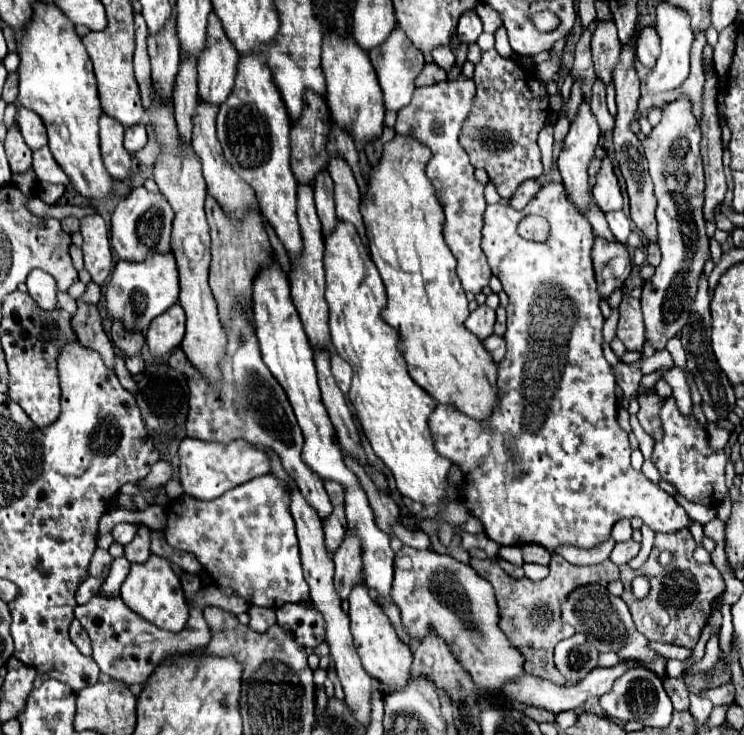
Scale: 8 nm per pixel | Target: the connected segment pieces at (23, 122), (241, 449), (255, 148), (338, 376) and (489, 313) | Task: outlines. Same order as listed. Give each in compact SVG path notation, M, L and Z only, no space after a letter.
M19 106L15 122L17 122L17 128L21 130L21 134L31 150L37 150L47 144L47 132L45 132L43 120L33 110Z
M185 438L179 446L179 482L185 494L197 500L215 500L227 490L255 478L269 474L269 460L267 454L257 450L253 444L243 440L235 440L227 446L215 442L203 442L195 438Z
M261 56L239 60L239 76L231 96L217 114L217 138L231 168L255 188L261 212L283 242L289 260L295 262L303 254L303 238L297 222L297 180L291 172L291 120L287 108L271 80L271 70Z
M333 352L333 354L331 354L331 370L333 370L333 376L335 376L335 380L337 380L337 386L341 388L343 394L347 394L349 388L351 388L353 366L351 366L347 360L343 360L339 354Z
M485 304L479 306L477 310L473 310L465 322L467 330L473 332L479 340L485 340L487 336L493 334L493 324L495 324L495 310L491 310Z

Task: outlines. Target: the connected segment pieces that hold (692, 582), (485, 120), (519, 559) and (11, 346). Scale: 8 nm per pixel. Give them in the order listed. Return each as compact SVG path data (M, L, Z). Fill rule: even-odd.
M687 528L669 532L669 534L657 532L649 560L639 570L631 570L629 566L623 566L621 582L623 582L625 590L621 594L621 600L629 606L637 630L641 634L645 634L649 640L693 648L711 614L711 604L713 604L715 596L719 596L725 590L725 582L723 582L719 570L713 564L697 564L691 556L693 548L695 548L695 540ZM663 550L669 550L677 556L677 566L671 572L663 570L657 562L657 556ZM639 574L645 574L651 580L651 594L645 600L637 600L631 594L631 580Z
M497 50L483 52L481 62L475 66L475 84L477 84L477 96L475 96L475 108L471 110L471 116L463 124L461 132L461 144L467 150L471 164L475 168L483 168L489 174L489 180L497 186L497 192L503 200L509 200L519 184L525 180L535 180L541 176L541 154L537 146L537 134L543 128L547 116L549 116L549 98L545 86L525 68L521 68L511 58L501 58Z
M503 546L497 554L497 558L505 558L507 562L515 564L515 566L523 566L523 554L519 546Z
M19 290L7 296L1 308L1 344L9 366L9 396L25 410L35 426L49 426L61 414L57 356L65 344L73 344L77 340L77 334L71 326L71 316L59 308L51 312L41 310L29 294Z

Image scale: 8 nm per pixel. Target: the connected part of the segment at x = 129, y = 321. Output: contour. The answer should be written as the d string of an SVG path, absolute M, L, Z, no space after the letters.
M173 254L147 256L143 264L117 262L105 292L105 308L111 320L121 322L125 332L145 332L153 318L171 308L179 298L179 278Z

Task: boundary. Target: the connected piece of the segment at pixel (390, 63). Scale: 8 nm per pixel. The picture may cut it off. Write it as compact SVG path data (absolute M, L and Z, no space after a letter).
M395 28L395 32L387 38L387 44L381 44L379 48L375 48L375 52L369 52L369 58L371 58L371 64L377 72L381 90L383 90L385 108L397 112L403 106L407 106L413 98L413 92L415 92L415 78L419 76L419 72L425 66L423 54L411 44L411 40L407 40L403 30Z

